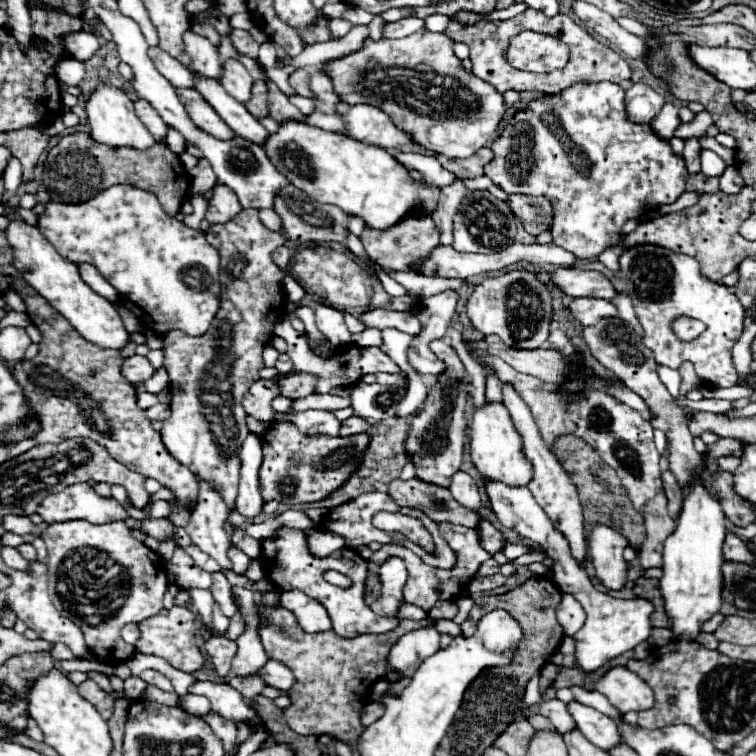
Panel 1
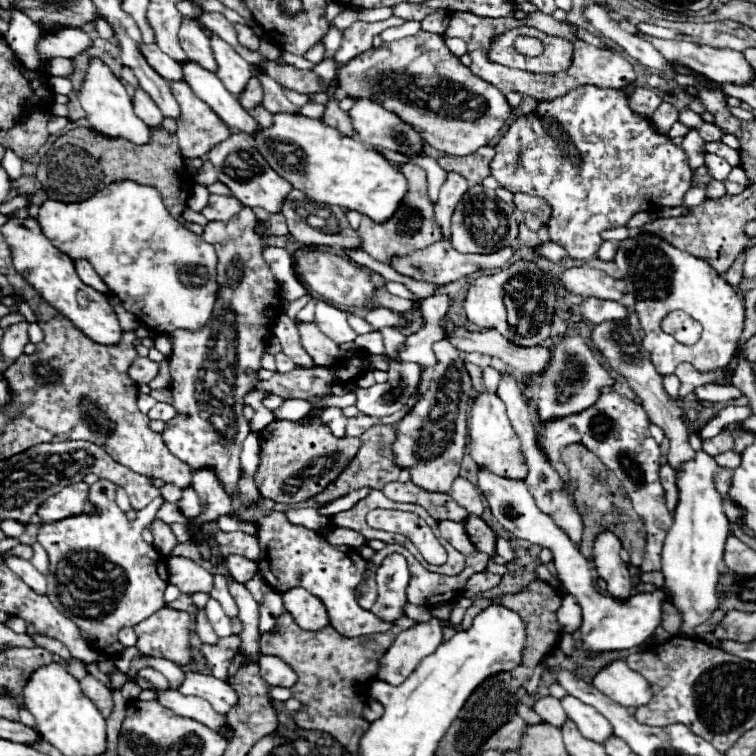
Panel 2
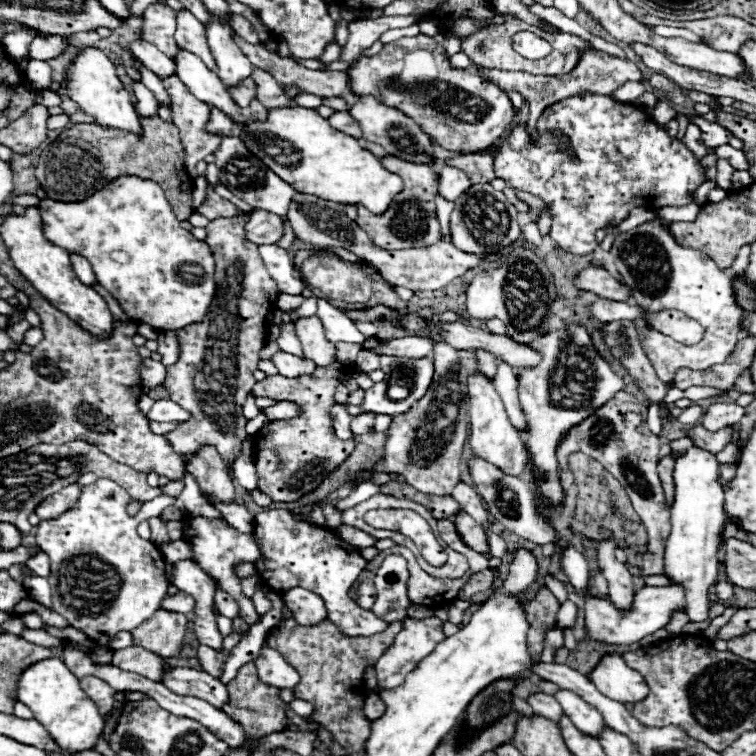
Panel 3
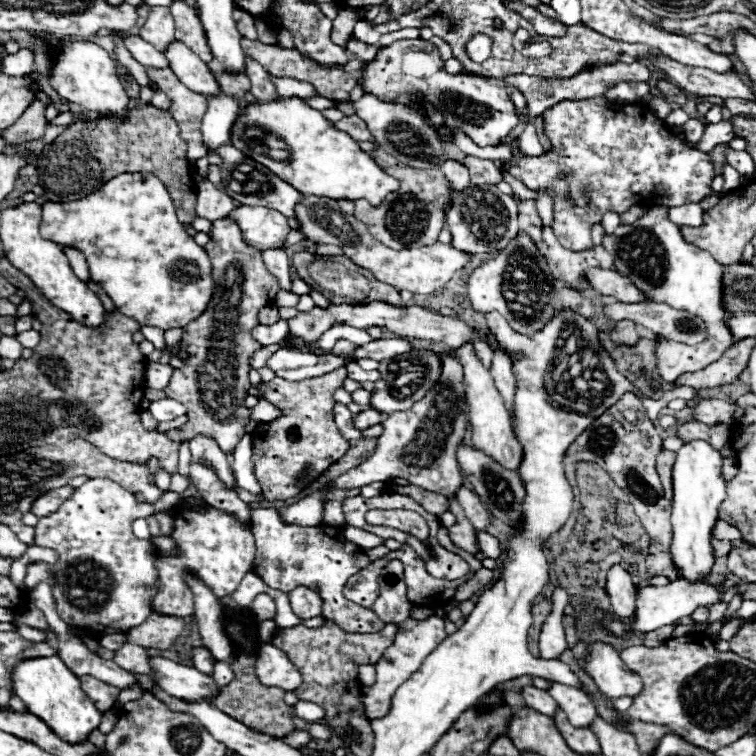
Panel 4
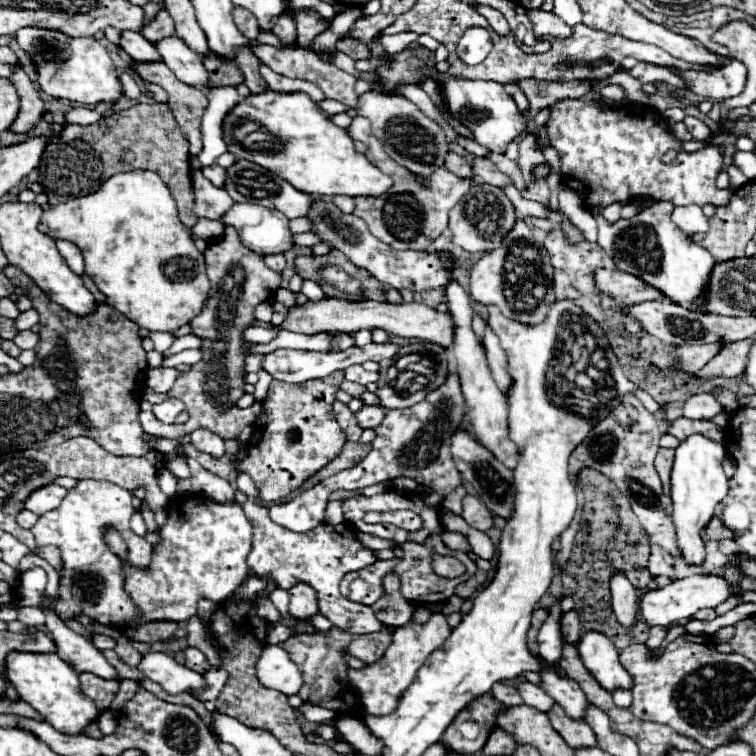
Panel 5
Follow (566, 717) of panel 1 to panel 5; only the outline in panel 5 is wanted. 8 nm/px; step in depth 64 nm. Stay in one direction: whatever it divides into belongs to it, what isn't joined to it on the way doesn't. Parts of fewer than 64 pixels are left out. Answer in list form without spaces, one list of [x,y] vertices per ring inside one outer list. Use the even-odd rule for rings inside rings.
[[[524,682],[518,686],[518,692],[524,700],[526,706],[532,706],[532,708],[538,708],[540,712],[550,712],[550,706],[554,706],[554,700],[542,692],[540,686],[532,684],[532,682]]]

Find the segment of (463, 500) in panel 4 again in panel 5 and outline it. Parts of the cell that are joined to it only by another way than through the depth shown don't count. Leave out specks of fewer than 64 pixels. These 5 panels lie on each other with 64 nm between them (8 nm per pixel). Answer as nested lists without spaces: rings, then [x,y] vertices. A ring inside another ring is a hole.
[[[464,494],[462,504],[464,504],[462,518],[466,520],[468,526],[472,526],[472,528],[476,528],[480,532],[486,532],[486,530],[492,528],[492,514],[476,496]]]

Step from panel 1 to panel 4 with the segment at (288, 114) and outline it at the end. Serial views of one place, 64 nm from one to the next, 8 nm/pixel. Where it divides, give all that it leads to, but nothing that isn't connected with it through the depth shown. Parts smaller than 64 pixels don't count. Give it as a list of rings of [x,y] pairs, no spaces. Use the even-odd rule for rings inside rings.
[[[246,60],[246,76],[252,82],[250,92],[260,100],[260,102],[270,102],[270,100],[280,100],[276,86],[272,82],[272,76],[256,62],[256,60]]]

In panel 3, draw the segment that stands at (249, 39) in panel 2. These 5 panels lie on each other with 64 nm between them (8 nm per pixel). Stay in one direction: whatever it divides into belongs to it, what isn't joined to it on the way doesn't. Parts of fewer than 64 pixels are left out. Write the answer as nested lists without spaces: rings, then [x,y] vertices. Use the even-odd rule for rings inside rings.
[[[234,16],[234,18],[232,18],[232,28],[234,28],[234,32],[236,32],[242,40],[246,40],[248,44],[260,44],[258,34],[252,30],[252,26],[250,26],[250,22],[248,22],[246,18]]]

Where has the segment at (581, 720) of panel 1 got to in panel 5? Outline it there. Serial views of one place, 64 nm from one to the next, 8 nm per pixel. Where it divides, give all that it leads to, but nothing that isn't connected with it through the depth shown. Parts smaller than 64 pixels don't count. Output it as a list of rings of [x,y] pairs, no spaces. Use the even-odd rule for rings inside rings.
[[[544,672],[542,676],[542,690],[554,698],[556,704],[562,706],[562,710],[572,718],[572,720],[584,720],[588,700],[574,680],[564,680],[558,678],[554,672]]]

